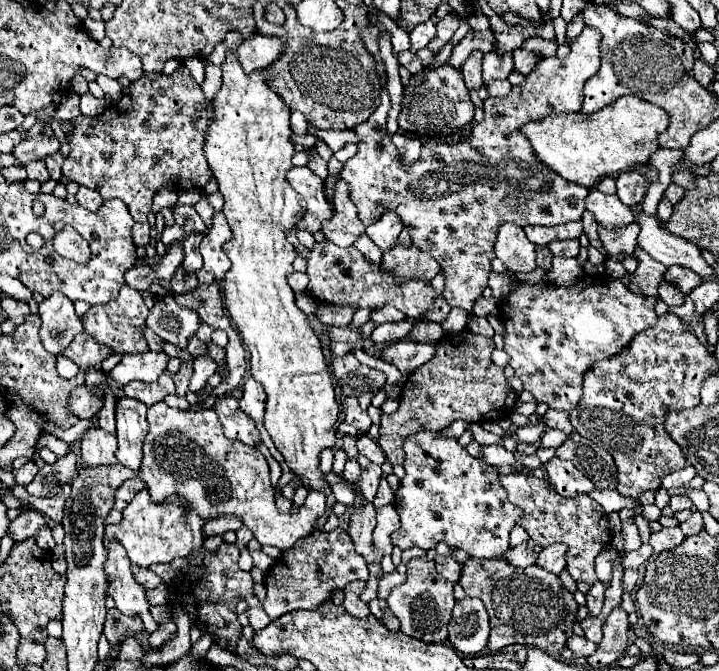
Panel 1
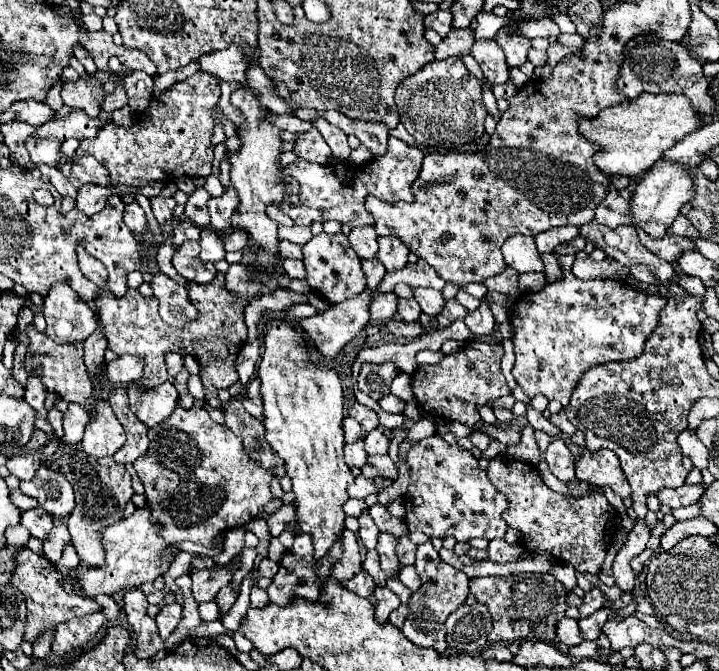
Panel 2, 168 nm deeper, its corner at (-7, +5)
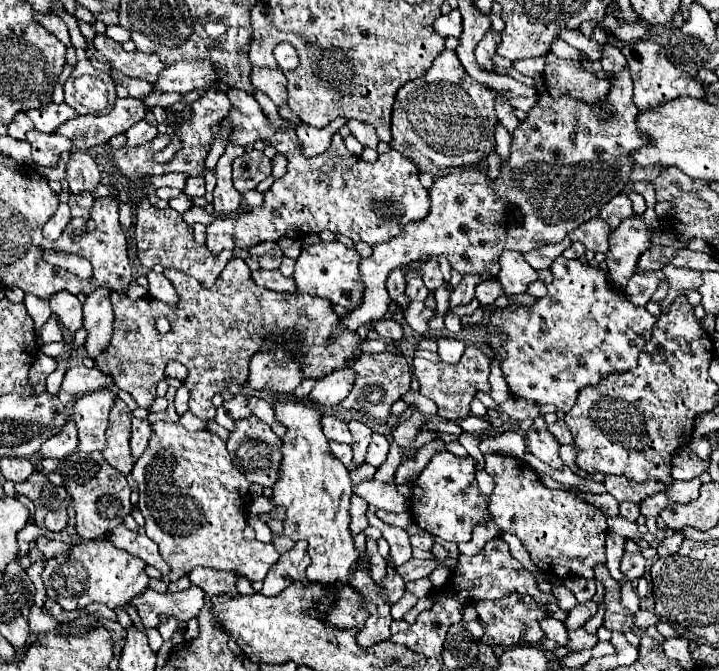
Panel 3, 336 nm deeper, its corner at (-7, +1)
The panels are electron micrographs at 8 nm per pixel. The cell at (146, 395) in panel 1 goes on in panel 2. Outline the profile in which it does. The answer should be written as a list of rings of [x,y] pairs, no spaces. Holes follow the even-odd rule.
[[[165,382],[153,390],[141,392],[137,390],[137,384],[129,384],[129,408],[131,412],[147,426],[153,428],[165,420],[175,410],[175,402],[179,398],[175,386],[171,382]]]

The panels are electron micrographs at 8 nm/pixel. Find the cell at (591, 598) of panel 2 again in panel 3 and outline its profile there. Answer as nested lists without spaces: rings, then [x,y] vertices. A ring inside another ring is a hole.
[[[587,600],[587,602],[583,602],[583,604],[577,604],[577,606],[569,612],[569,616],[567,616],[567,620],[565,620],[563,624],[565,624],[569,630],[581,628],[595,612],[597,612],[597,604],[595,604],[593,600]]]

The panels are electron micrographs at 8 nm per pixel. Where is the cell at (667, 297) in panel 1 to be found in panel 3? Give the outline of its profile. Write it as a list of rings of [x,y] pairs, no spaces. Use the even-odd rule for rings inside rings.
[[[599,216],[587,220],[585,224],[581,224],[577,230],[569,232],[569,238],[573,242],[581,242],[585,244],[587,250],[593,252],[605,252],[609,250],[609,234],[611,234],[611,226],[605,224]]]

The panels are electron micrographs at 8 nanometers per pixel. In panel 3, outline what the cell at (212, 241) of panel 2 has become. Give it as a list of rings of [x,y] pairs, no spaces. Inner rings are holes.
[[[229,88],[227,98],[231,102],[227,120],[233,126],[233,144],[247,146],[259,138],[265,138],[271,146],[277,148],[277,152],[289,158],[289,164],[285,176],[279,178],[277,184],[273,184],[265,192],[265,204],[261,208],[251,208],[249,212],[239,216],[215,218],[215,222],[207,226],[207,248],[213,256],[217,256],[221,250],[249,248],[265,240],[277,242],[283,236],[293,238],[303,232],[317,234],[325,228],[343,234],[353,242],[363,240],[373,246],[397,236],[407,222],[421,220],[427,216],[429,196],[419,182],[419,170],[401,152],[391,148],[389,152],[379,154],[377,162],[369,164],[357,156],[351,156],[343,144],[343,138],[335,134],[331,140],[333,146],[325,154],[317,158],[303,158],[297,148],[299,142],[295,136],[295,124],[289,124],[289,132],[271,130],[261,106],[251,94],[237,88]],[[363,188],[371,188],[367,206],[363,200],[357,200],[357,196],[363,196]],[[365,212],[371,226],[367,228],[367,232],[361,232],[361,228],[357,228],[355,222],[363,222]]]

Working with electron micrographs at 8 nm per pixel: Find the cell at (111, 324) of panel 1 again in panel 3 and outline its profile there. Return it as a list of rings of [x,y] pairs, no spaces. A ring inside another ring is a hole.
[[[233,258],[223,274],[217,278],[213,288],[203,288],[195,282],[195,278],[189,278],[187,274],[181,274],[179,270],[165,269],[165,276],[172,282],[179,292],[179,306],[173,310],[165,302],[159,302],[155,298],[139,298],[139,300],[129,300],[127,294],[117,294],[111,292],[111,302],[113,302],[113,312],[115,312],[115,322],[113,322],[113,338],[109,342],[109,348],[97,356],[97,368],[111,374],[115,378],[115,386],[119,390],[129,392],[135,402],[141,408],[151,408],[155,402],[155,388],[157,382],[165,378],[165,366],[171,360],[177,360],[189,368],[189,378],[185,380],[185,386],[191,390],[191,400],[189,400],[189,410],[199,416],[201,420],[211,420],[215,416],[215,406],[211,398],[231,384],[243,384],[247,378],[247,366],[251,356],[261,348],[263,336],[275,330],[299,330],[303,340],[293,348],[297,358],[303,364],[305,378],[323,378],[331,374],[333,370],[341,368],[347,358],[353,358],[357,346],[359,346],[359,336],[355,332],[347,332],[339,326],[339,316],[331,310],[331,304],[325,302],[325,298],[317,298],[311,294],[301,294],[301,292],[269,292],[267,288],[261,288],[255,284],[251,278],[251,270],[241,258]],[[157,318],[169,318],[171,330],[167,334],[161,334],[155,328]],[[335,332],[335,342],[329,342],[329,336]]]

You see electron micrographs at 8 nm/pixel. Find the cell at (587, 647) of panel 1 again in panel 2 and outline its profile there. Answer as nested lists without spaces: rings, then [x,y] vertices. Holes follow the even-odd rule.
[[[561,618],[561,620],[557,620],[555,632],[557,632],[559,642],[565,644],[565,646],[577,646],[581,642],[579,626],[577,626],[577,620],[573,620],[573,618]]]

